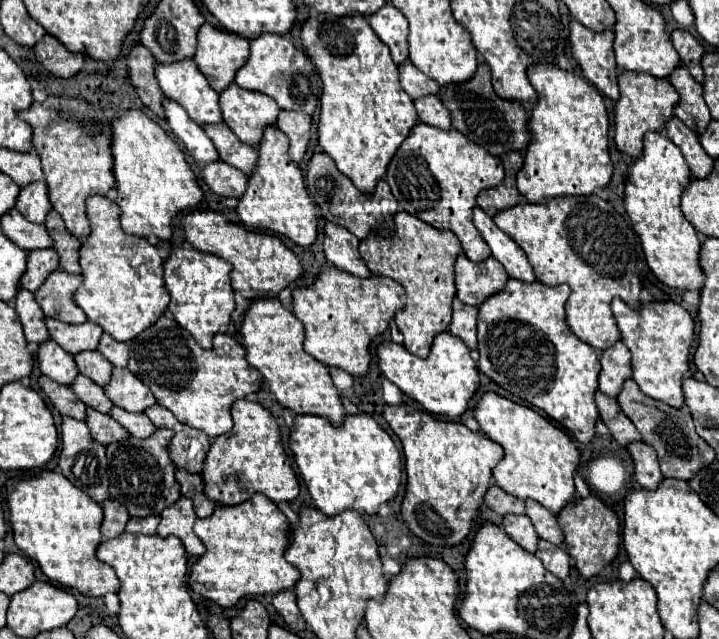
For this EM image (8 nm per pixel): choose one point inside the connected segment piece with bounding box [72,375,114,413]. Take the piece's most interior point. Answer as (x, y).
(93, 395)

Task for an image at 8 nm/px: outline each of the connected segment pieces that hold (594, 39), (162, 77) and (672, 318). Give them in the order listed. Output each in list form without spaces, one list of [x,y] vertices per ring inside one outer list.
[[[572,21],[570,27],[570,45],[572,55],[580,63],[584,77],[606,97],[618,101],[618,67],[614,59],[614,31],[606,29],[594,33]]]
[[[192,59],[178,61],[176,65],[156,65],[156,79],[162,91],[182,105],[198,125],[216,125],[224,121],[218,93],[208,85]]]
[[[612,301],[612,313],[616,317],[618,329],[622,333],[622,343],[632,353],[632,379],[638,383],[640,391],[650,399],[662,401],[674,409],[684,407],[682,381],[690,371],[690,347],[696,337],[694,319],[686,309],[668,301],[668,303],[648,303],[640,311],[630,309],[624,301]]]

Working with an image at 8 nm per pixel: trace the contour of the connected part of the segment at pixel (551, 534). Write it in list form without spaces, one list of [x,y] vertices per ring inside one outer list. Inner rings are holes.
[[[526,501],[526,515],[532,519],[532,525],[536,529],[536,533],[554,543],[554,545],[562,545],[564,543],[564,531],[558,525],[558,519],[554,513],[550,513],[548,509],[544,509],[540,503],[536,501]]]

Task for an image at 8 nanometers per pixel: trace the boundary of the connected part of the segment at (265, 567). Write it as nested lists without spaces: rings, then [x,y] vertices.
[[[256,493],[242,505],[216,507],[208,519],[196,519],[194,533],[206,547],[206,553],[194,563],[190,587],[228,609],[250,595],[276,595],[284,589],[294,589],[300,571],[288,565],[284,551],[290,543],[290,523],[274,501]]]

